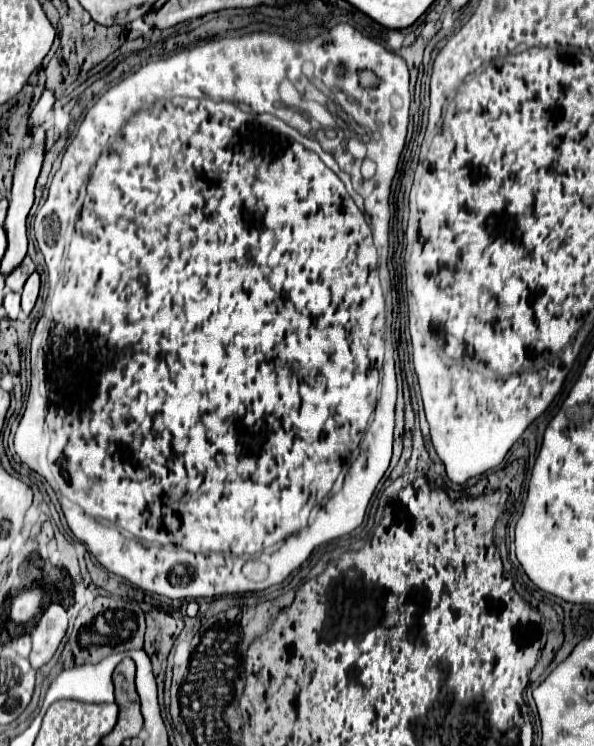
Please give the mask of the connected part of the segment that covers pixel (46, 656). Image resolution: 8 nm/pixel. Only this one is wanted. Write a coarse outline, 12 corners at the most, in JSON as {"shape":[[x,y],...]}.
{"shape":[[50,604],[32,630],[32,668],[44,666],[60,646],[68,614]]}

